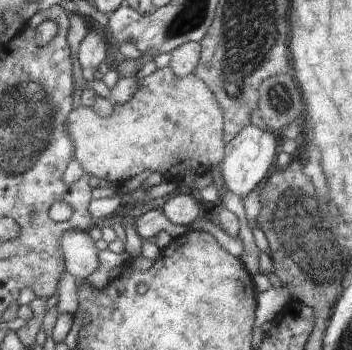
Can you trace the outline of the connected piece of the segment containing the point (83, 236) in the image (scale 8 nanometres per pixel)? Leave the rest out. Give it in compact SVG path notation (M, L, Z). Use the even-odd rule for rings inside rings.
M71 230L61 235L65 268L76 279L94 274L99 269L99 250L87 232Z

